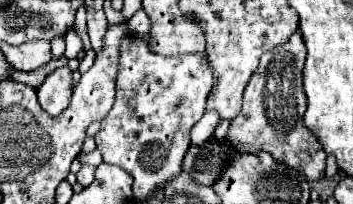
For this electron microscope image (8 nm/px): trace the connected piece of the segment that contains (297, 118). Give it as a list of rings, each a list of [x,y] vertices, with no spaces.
[[[294,32],[286,44],[276,46],[272,54],[264,54],[244,90],[242,112],[230,122],[226,138],[234,148],[240,148],[240,152],[256,154],[266,150],[276,162],[288,164],[288,168],[302,172],[308,182],[314,182],[324,176],[326,152],[316,134],[302,122],[306,108],[306,96],[302,88],[304,60],[306,48],[300,32]]]

